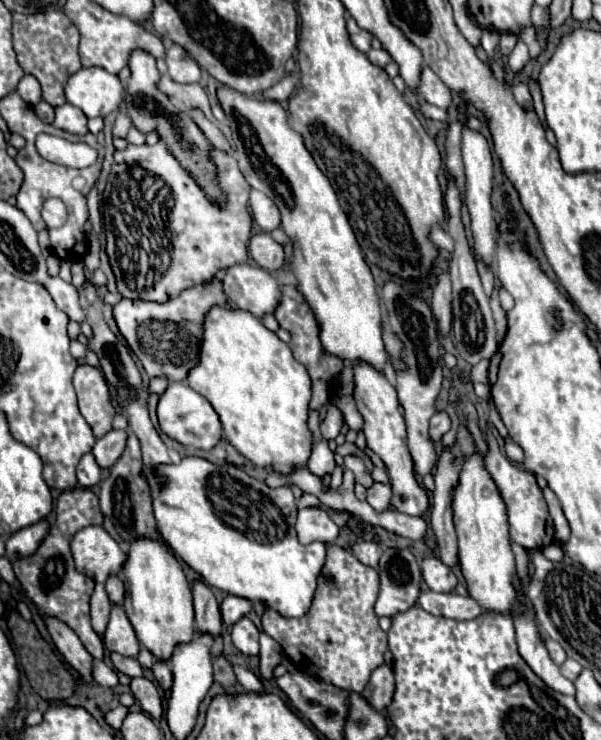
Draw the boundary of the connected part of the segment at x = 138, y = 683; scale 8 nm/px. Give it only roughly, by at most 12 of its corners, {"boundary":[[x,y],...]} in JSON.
{"boundary":[[132,678],[130,690],[152,718],[162,716],[162,700],[148,678]]}

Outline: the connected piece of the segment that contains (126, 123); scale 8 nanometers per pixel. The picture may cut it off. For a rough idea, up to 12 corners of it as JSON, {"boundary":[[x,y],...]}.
{"boundary":[[118,114],[114,122],[114,138],[126,138],[130,118]]}

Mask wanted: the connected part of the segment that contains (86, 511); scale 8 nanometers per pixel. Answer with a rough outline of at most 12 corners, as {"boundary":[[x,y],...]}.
{"boundary":[[88,488],[62,492],[56,522],[32,556],[14,560],[40,616],[78,634],[94,658],[94,580],[74,570],[70,538],[102,524]]}

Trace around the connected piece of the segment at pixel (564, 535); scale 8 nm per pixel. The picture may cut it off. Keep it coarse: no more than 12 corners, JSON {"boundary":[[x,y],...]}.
{"boundary":[[544,488],[556,538],[566,544],[570,526],[558,498],[550,488]]}

